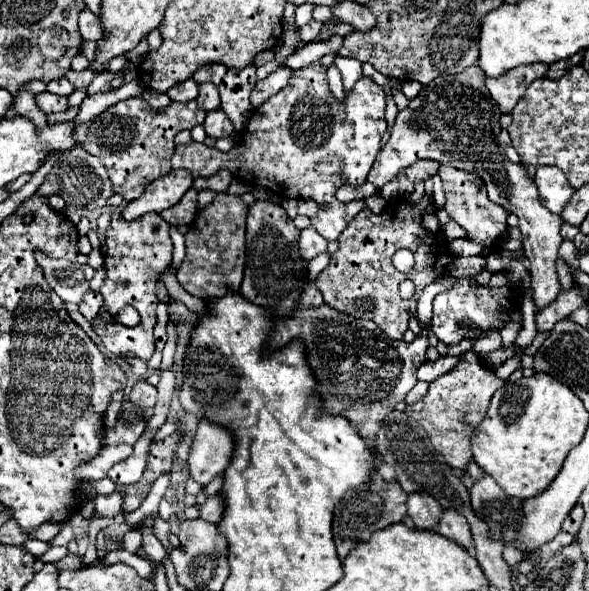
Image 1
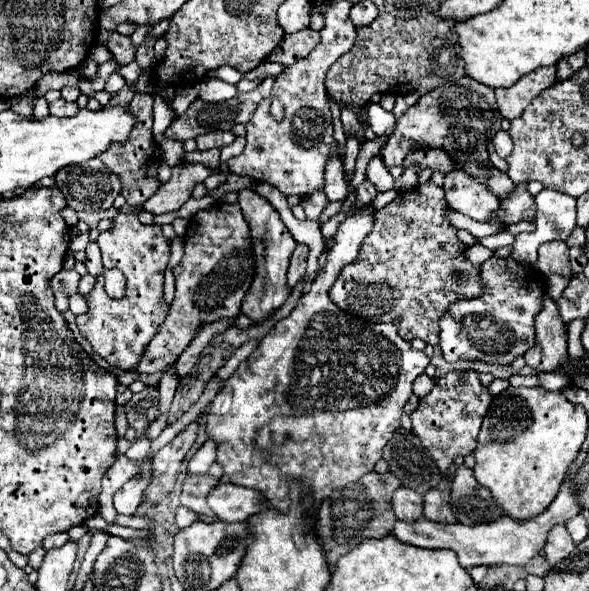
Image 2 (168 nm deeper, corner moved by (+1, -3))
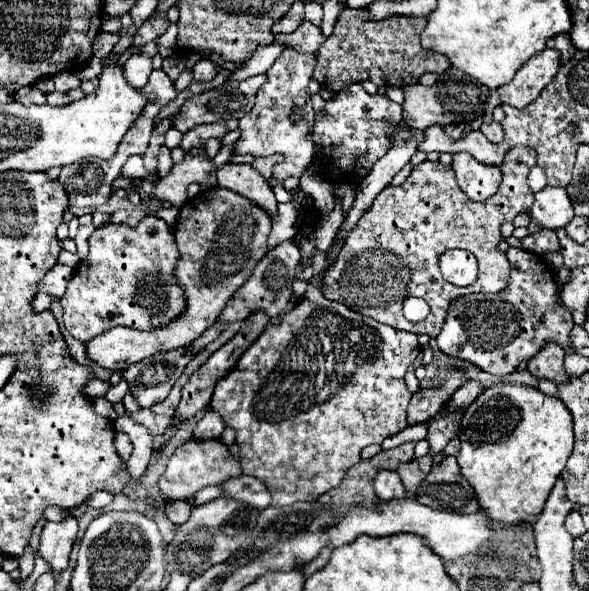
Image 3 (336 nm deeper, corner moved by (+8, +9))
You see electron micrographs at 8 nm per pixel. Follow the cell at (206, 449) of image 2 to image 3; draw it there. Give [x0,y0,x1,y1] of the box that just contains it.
[194,410,226,440]

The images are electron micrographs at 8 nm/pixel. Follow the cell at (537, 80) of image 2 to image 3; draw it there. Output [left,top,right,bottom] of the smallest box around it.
[496,50,560,108]

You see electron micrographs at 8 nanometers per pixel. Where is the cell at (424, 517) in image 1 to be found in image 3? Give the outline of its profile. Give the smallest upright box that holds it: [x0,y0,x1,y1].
[374,470,406,500]

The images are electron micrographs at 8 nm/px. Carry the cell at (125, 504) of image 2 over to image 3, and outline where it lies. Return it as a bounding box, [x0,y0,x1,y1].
[114,416,154,482]

